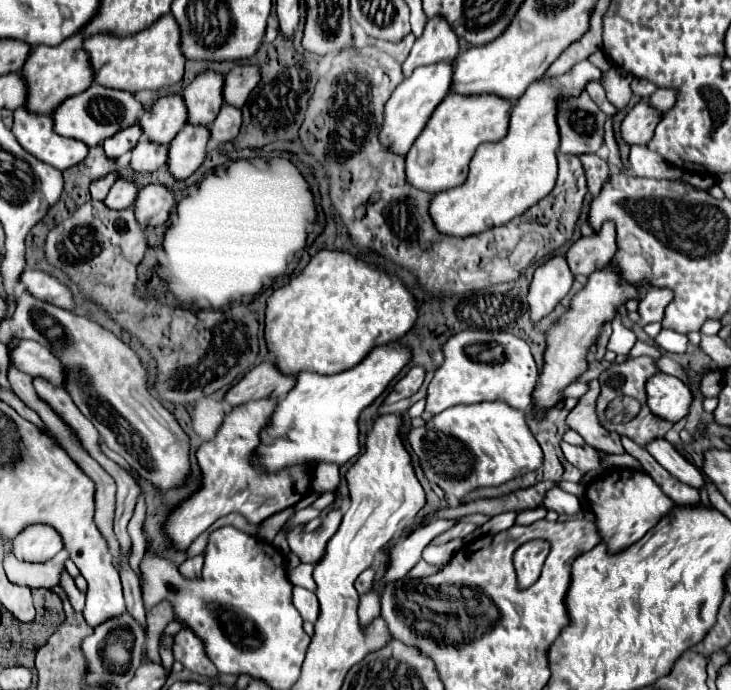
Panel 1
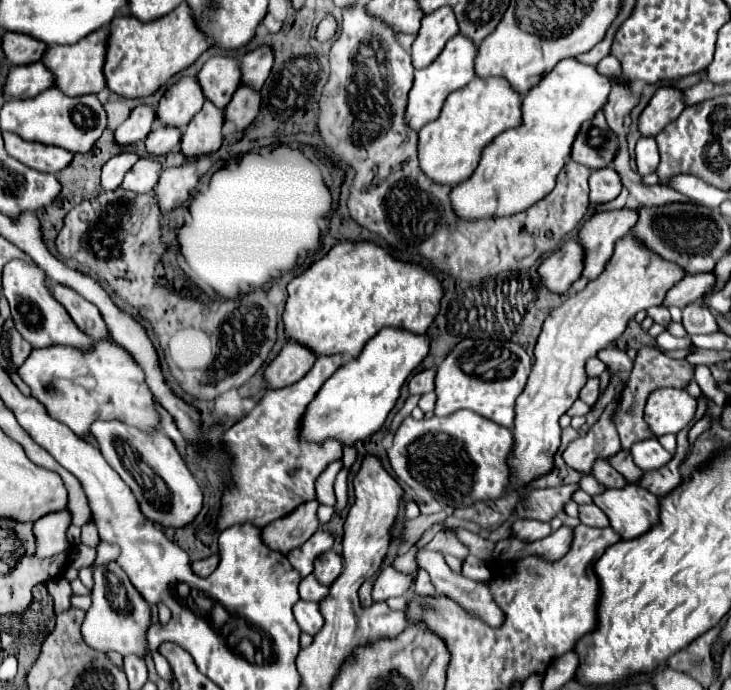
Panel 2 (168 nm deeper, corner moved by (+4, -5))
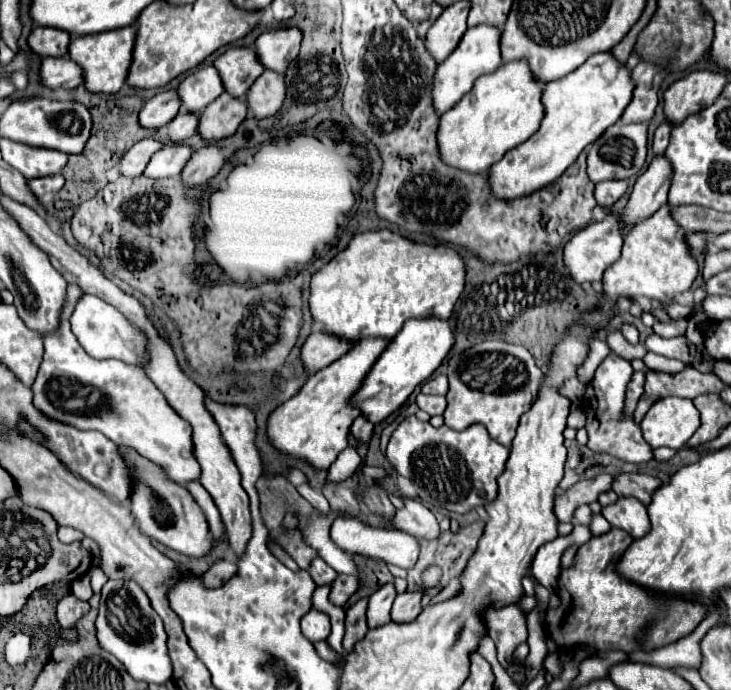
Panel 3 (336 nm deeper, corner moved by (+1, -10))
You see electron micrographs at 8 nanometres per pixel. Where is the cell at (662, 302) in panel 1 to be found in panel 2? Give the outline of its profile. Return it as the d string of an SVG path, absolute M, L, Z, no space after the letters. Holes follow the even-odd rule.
M697 273L697 275L687 275L683 277L675 287L671 287L667 291L667 297L663 301L663 307L685 307L693 301L697 301L699 297L703 297L703 293L713 285L715 275L713 273Z

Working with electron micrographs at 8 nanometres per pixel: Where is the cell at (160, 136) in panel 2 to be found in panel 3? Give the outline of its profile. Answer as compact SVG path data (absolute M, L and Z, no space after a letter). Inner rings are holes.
M180 110L178 116L166 128L168 128L168 136L170 136L172 142L184 142L186 138L196 134L198 114L190 114L186 110Z

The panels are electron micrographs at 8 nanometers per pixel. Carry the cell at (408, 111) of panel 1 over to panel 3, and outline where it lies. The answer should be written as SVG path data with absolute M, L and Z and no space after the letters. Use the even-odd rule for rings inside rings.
M482 24L482 26L474 26L474 28L468 28L466 34L462 36L458 48L438 66L436 70L436 80L434 80L434 88L432 88L432 94L434 94L434 108L444 114L446 110L450 110L476 82L476 78L480 78L482 74L488 74L488 72L494 72L500 64L502 64L502 56L500 56L500 36L502 36L502 30L496 28L496 26L488 26L488 24Z

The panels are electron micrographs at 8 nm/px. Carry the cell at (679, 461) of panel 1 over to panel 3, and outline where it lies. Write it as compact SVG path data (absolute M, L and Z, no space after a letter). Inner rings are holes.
M608 354L602 364L598 366L592 382L586 388L582 408L588 416L586 432L588 432L588 446L592 452L598 454L610 454L618 460L632 462L632 464L642 464L652 460L652 448L642 440L640 426L634 422L632 416L624 414L624 400L626 400L626 386L632 378L632 366L628 360Z

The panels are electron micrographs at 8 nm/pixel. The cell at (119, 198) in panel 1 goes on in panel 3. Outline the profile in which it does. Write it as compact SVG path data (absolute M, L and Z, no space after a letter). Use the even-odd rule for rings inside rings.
M170 144L158 150L150 164L146 166L146 176L148 178L170 178L170 176L180 176L182 168L192 156L192 148L188 144Z

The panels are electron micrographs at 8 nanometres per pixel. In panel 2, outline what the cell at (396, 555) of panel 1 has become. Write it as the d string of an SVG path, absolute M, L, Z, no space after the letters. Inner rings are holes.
M385 565L381 573L375 579L373 585L373 601L385 601L389 597L395 597L395 591L409 591L413 583L413 575L405 575L397 571L393 565Z

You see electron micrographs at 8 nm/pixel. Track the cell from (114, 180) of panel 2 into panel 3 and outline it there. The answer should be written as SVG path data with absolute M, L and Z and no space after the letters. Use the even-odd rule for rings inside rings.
M146 138L146 140L140 140L138 144L134 144L122 158L122 168L120 172L126 174L126 176L140 176L146 168L146 164L150 162L152 154L162 148L164 144L160 140L154 140L154 138Z

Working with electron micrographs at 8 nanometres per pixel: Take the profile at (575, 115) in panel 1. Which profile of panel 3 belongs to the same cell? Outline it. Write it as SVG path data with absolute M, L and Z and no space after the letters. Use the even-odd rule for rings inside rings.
M616 122L610 126L590 148L588 148L588 176L590 180L602 182L602 180L628 180L636 176L644 162L648 152L648 124L620 124Z

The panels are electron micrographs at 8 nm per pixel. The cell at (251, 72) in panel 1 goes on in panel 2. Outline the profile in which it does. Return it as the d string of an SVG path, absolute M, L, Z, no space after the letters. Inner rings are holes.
M267 45L249 51L241 57L241 85L251 85L253 89L261 89L269 71L273 67L273 53Z

